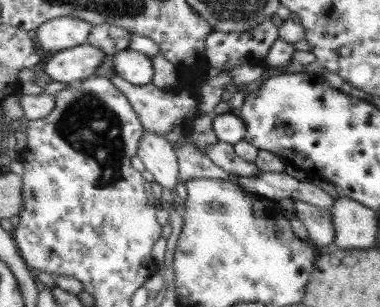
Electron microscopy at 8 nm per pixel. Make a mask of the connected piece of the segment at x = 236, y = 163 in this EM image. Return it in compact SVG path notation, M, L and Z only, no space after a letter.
M218 139L214 144L208 145L206 154L215 165L219 165L221 169L237 176L256 176L258 174L259 169L255 163L245 161L234 152L234 144Z

